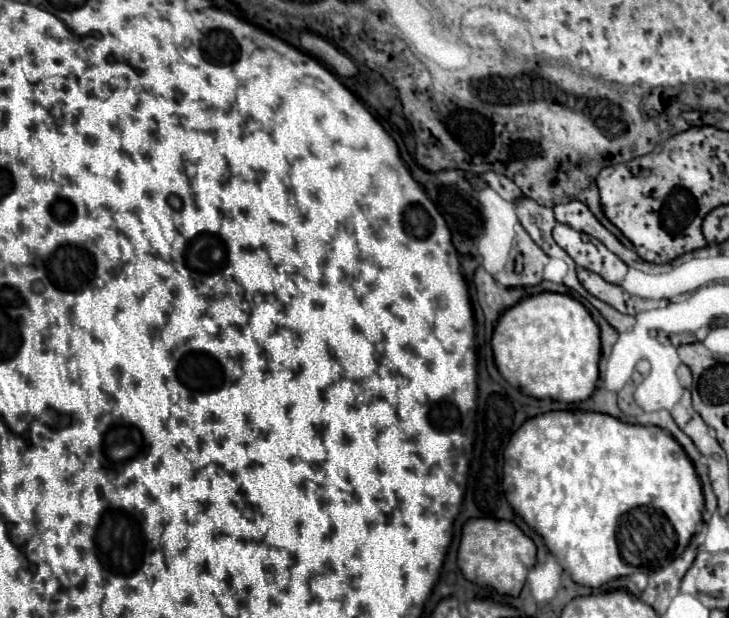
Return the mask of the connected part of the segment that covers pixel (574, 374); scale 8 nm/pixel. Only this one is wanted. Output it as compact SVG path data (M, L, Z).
M541 292L519 300L499 318L491 346L501 376L533 398L581 402L595 390L601 356L599 326L587 308L567 294Z

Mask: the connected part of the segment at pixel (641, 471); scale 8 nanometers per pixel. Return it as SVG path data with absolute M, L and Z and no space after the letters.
M571 410L545 412L535 418L525 420L519 426L519 432L515 432L515 436L511 436L511 444L507 444L503 458L505 458L503 490L505 490L507 502L531 528L535 528L541 534L549 552L553 552L559 558L563 570L573 578L573 582L577 582L581 586L599 588L605 582L619 578L619 576L629 576L635 572L657 570L657 568L667 566L671 560L675 560L675 556L683 554L683 550L689 546L691 536L697 532L697 526L701 524L703 492L701 492L701 484L695 474L695 468L689 462L689 458L683 454L677 440L657 426L627 424L627 422L621 422L621 420L617 420L609 414L603 414L603 412L579 412L579 410L575 410L575 412L571 412Z

